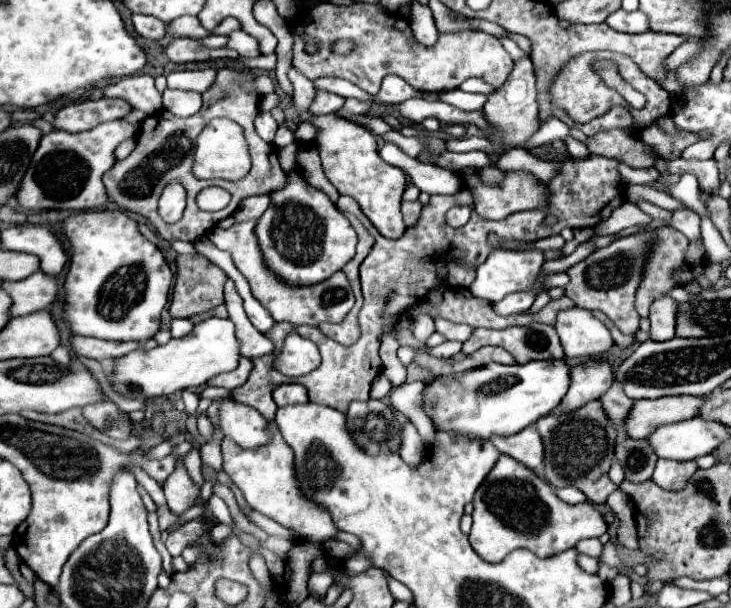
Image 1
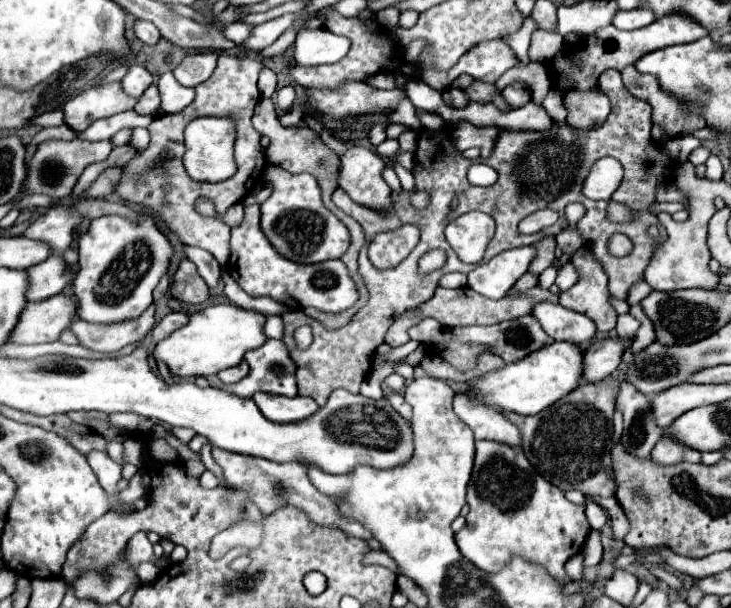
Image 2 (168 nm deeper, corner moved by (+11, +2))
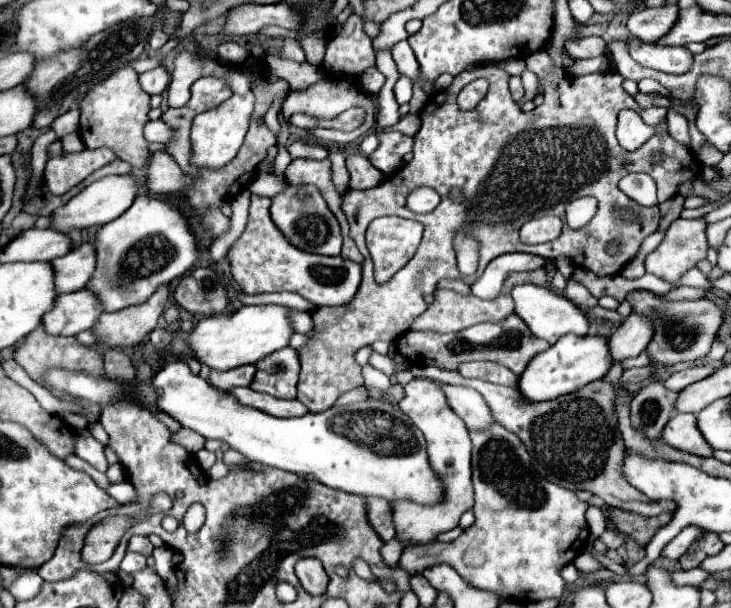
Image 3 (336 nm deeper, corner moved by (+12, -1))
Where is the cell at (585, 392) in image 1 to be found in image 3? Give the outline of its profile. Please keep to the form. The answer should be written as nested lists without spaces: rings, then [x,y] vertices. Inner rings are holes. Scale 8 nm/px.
[[[636,313],[628,315],[626,321],[608,337],[608,353],[612,363],[622,363],[630,357],[640,355],[654,335],[650,319],[644,319]]]

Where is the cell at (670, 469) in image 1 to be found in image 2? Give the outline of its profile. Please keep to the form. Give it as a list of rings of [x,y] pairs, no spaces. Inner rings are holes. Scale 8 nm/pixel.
[[[665,434],[655,444],[651,458],[657,464],[679,464],[679,462],[701,462],[701,452],[695,448],[685,448],[679,440],[673,440],[673,436]]]

